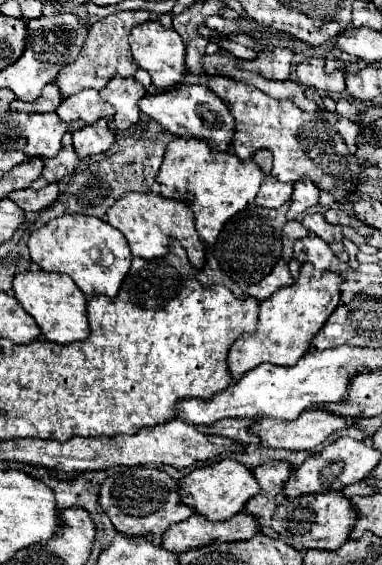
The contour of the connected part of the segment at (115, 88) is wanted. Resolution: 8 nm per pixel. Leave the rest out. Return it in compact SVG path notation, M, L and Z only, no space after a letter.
M114 76L102 90L100 96L108 104L114 106L116 114L110 120L110 130L126 130L134 122L138 122L140 110L138 110L138 100L146 94L144 86L136 82L134 78L122 78Z

